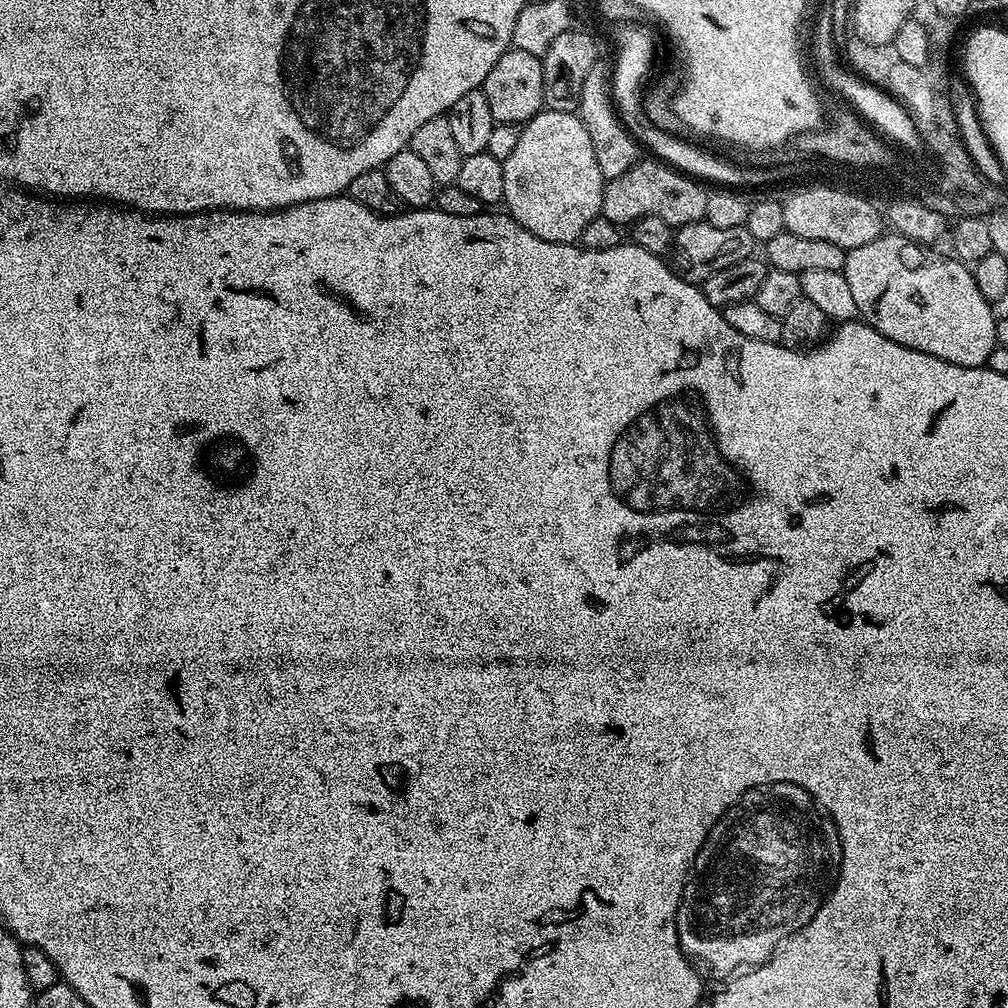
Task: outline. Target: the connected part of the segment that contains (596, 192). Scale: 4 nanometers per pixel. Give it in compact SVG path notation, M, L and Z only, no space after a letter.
M542 110L521 127L518 146L503 161L503 207L530 234L555 244L576 244L586 225L601 215L606 181L594 158L594 142L576 112Z

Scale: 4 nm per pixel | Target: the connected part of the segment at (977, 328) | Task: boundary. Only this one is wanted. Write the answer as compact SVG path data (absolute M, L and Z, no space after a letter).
M882 234L874 238L874 242L866 242L866 246L847 249L842 271L846 283L850 285L850 294L854 294L856 311L863 323L902 346L930 354L954 366L985 367L990 358L990 350L998 347L993 305L982 298L969 265L957 260L955 255L943 256L936 250L935 247L915 244L913 240L895 234Z

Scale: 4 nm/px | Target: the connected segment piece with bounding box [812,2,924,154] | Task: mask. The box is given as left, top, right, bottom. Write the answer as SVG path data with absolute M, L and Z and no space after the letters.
M824 2L820 13L816 16L816 25L812 28L812 56L816 59L817 70L824 75L825 89L831 90L843 98L865 124L874 128L885 141L891 142L893 145L895 145L894 143L901 144L908 152L923 153L924 140L920 136L918 125L912 119L912 113L891 92L865 80L863 76L857 75L842 63L842 56L834 38L833 23L837 19L837 13L832 11L831 3Z

